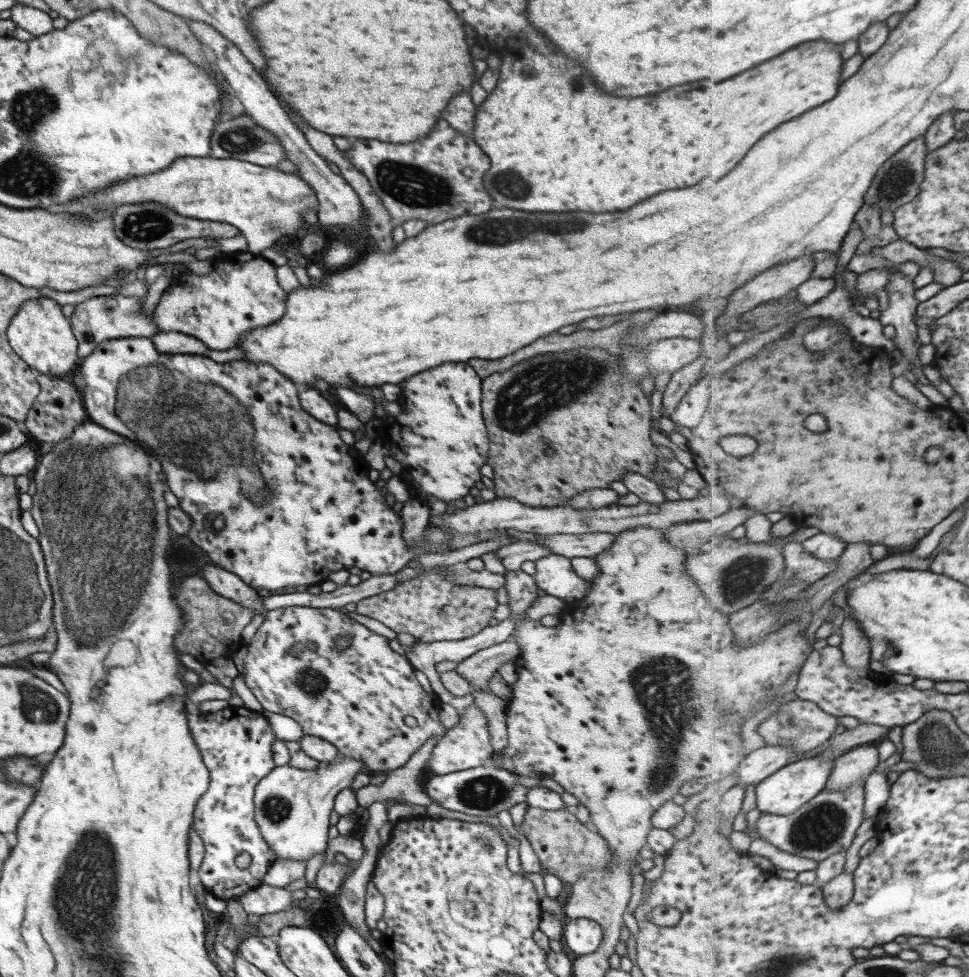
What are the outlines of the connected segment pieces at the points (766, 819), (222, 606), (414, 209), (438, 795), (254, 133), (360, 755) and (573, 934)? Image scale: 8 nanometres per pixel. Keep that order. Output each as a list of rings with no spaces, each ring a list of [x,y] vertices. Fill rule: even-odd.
[[[856,783],[847,790],[826,788],[796,813],[777,815],[762,812],[756,834],[780,850],[821,863],[839,852],[848,851],[867,819],[867,787],[864,783]]]
[[[192,575],[186,577],[178,586],[176,604],[182,610],[182,620],[185,628],[176,633],[175,647],[178,653],[189,654],[199,663],[206,665],[222,656],[231,657],[243,644],[240,633],[248,625],[256,612],[230,599],[216,594],[204,577]]]
[[[440,120],[426,138],[406,144],[386,144],[378,140],[350,142],[352,144],[349,144],[349,150],[341,151],[352,161],[353,167],[366,176],[366,180],[390,213],[394,226],[402,225],[409,218],[438,223],[453,217],[484,214],[492,210],[492,197],[482,186],[482,177],[490,168],[488,156],[475,144],[473,138],[462,136],[446,120]]]
[[[482,765],[460,772],[450,774],[435,775],[426,785],[426,794],[448,810],[464,812],[470,816],[492,816],[497,815],[502,810],[509,810],[512,806],[520,804],[526,800],[528,788],[516,783],[517,777],[509,770],[498,767]]]
[[[244,112],[234,120],[216,124],[212,130],[210,149],[209,156],[212,158],[235,158],[265,167],[274,167],[278,162],[287,159],[285,149],[278,142],[278,138],[274,138],[268,130],[256,126],[256,122]]]
[[[286,606],[284,608],[276,608],[276,610],[267,611],[265,614],[266,620],[262,622],[262,626],[258,628],[258,632],[247,644],[248,649],[246,658],[244,660],[245,674],[242,675],[244,682],[248,688],[253,692],[254,696],[260,701],[264,711],[278,713],[296,720],[300,724],[303,732],[307,736],[316,736],[321,740],[328,741],[334,745],[339,752],[348,758],[360,759],[364,761],[365,768],[369,770],[376,770],[376,772],[384,772],[385,770],[394,771],[397,768],[404,766],[411,756],[419,750],[430,738],[436,738],[437,742],[444,737],[447,732],[442,723],[440,723],[439,712],[442,706],[439,696],[432,692],[426,693],[426,690],[418,683],[415,669],[411,666],[407,659],[404,659],[399,653],[396,653],[393,648],[388,645],[389,640],[384,636],[379,636],[371,632],[358,623],[352,620],[349,614],[344,614],[340,610],[332,608],[310,608],[310,606]],[[338,637],[346,639],[346,648],[338,650]]]
[[[569,919],[563,926],[566,946],[581,956],[592,954],[603,941],[602,927],[593,920]]]

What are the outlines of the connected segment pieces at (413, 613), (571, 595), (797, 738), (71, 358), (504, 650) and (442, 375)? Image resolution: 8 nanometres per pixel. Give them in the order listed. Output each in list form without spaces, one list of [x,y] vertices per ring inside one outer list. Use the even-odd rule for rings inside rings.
[[[434,567],[420,578],[402,581],[396,588],[366,598],[356,604],[356,613],[373,618],[395,633],[408,633],[417,641],[462,640],[488,627],[498,606],[496,592],[478,586],[459,585],[445,579],[444,569]]]
[[[550,554],[535,560],[535,578],[538,589],[564,602],[580,600],[588,594],[589,581],[582,580],[570,570],[570,559]]]
[[[796,699],[781,705],[760,726],[759,733],[768,745],[792,745],[801,751],[808,752],[822,746],[826,740],[834,736],[834,732],[841,725],[841,719],[826,712],[813,700]]]
[[[49,297],[37,298],[25,302],[20,310],[12,317],[7,328],[7,339],[14,352],[36,372],[43,372],[46,376],[62,377],[70,370],[77,370],[80,363],[78,354],[79,342],[71,329],[71,324],[61,311],[61,306]]]
[[[504,641],[495,644],[462,660],[456,666],[455,672],[465,678],[473,688],[489,689],[487,679],[506,663],[520,657],[519,644],[514,641]]]
[[[444,362],[440,366],[418,372],[406,380],[399,399],[399,402],[406,406],[405,413],[397,417],[386,414],[381,419],[382,425],[376,428],[377,437],[374,442],[380,439],[389,449],[389,456],[402,464],[403,476],[408,481],[411,497],[427,504],[427,499],[420,493],[424,491],[448,504],[452,500],[464,500],[478,480],[485,480],[480,474],[480,467],[487,463],[489,436],[483,419],[481,396],[480,376],[467,362]]]

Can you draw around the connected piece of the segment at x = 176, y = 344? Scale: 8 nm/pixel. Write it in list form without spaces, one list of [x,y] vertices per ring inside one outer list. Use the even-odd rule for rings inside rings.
[[[160,332],[151,336],[160,352],[179,355],[206,355],[209,348],[195,336],[179,332]]]

